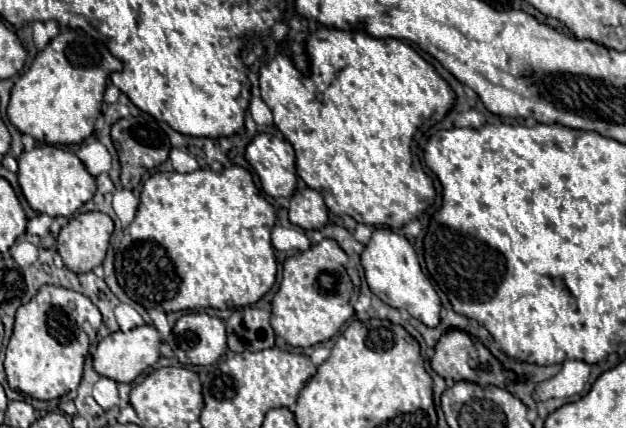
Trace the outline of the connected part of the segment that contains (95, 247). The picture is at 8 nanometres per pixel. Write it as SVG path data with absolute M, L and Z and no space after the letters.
M100 211L78 213L60 229L56 237L56 251L72 273L86 273L104 261L112 231L114 231L114 223L106 213L100 213Z

